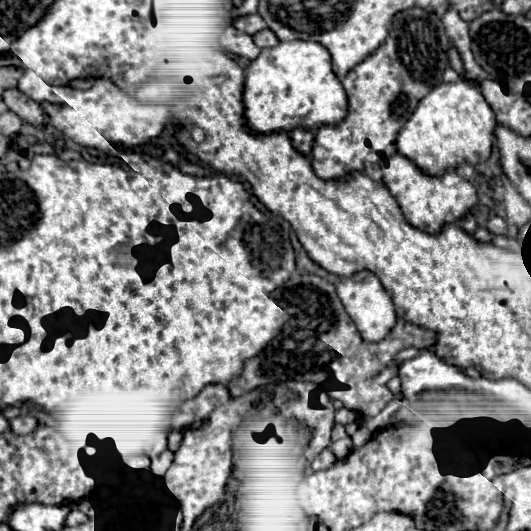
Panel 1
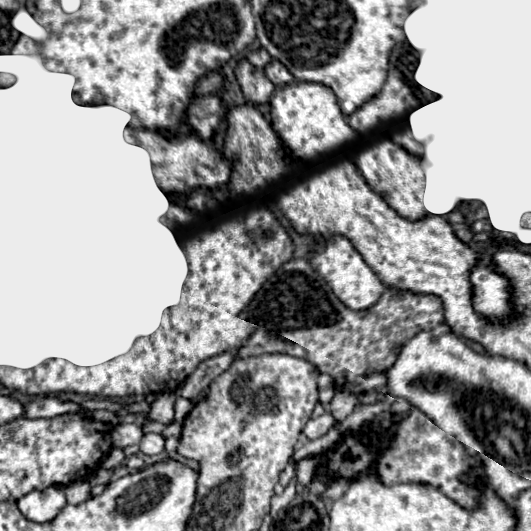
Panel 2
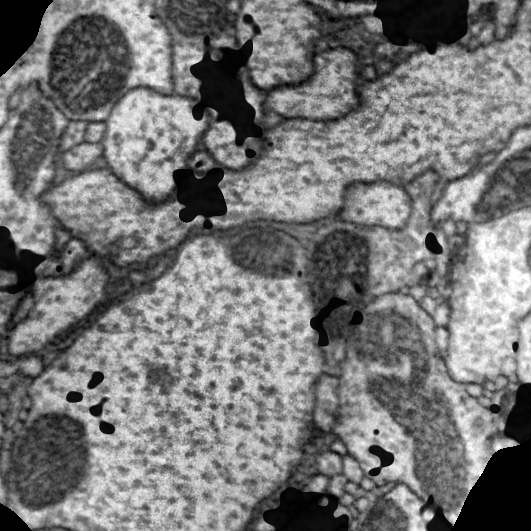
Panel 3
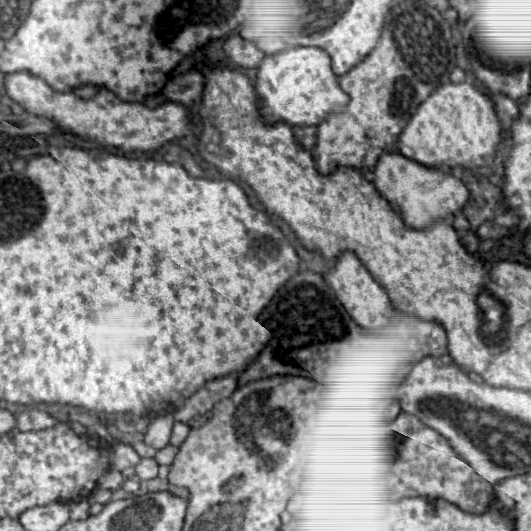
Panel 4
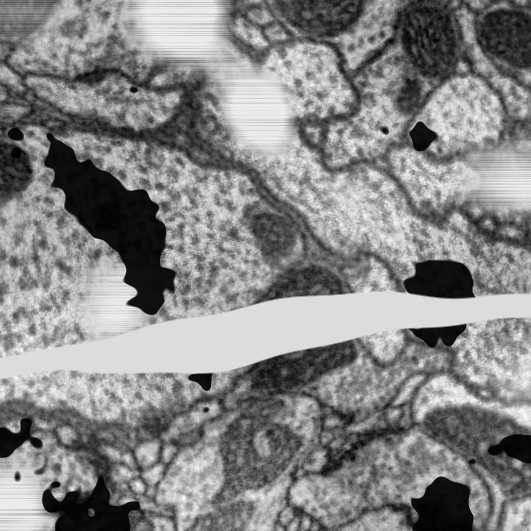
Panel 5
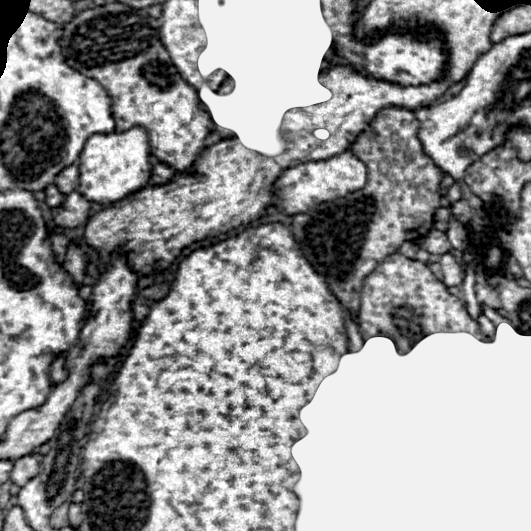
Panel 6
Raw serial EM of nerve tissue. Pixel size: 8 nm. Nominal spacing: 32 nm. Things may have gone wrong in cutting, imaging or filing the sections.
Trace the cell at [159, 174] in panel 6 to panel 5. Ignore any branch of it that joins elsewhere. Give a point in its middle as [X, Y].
[313, 131]

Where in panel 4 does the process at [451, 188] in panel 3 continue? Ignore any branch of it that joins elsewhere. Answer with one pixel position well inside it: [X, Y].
[502, 433]

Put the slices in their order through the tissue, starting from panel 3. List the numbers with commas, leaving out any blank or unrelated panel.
3, 1, 5, 4, 2, 6

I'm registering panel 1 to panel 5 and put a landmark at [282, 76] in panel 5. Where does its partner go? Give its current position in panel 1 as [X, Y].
[272, 82]

